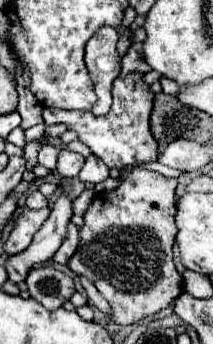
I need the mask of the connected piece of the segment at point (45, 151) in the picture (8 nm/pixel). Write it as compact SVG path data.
M44 144L40 154L38 154L38 162L44 164L46 168L54 170L56 168L56 160L58 160L58 154L60 154L60 148L58 146L52 146L52 144Z

